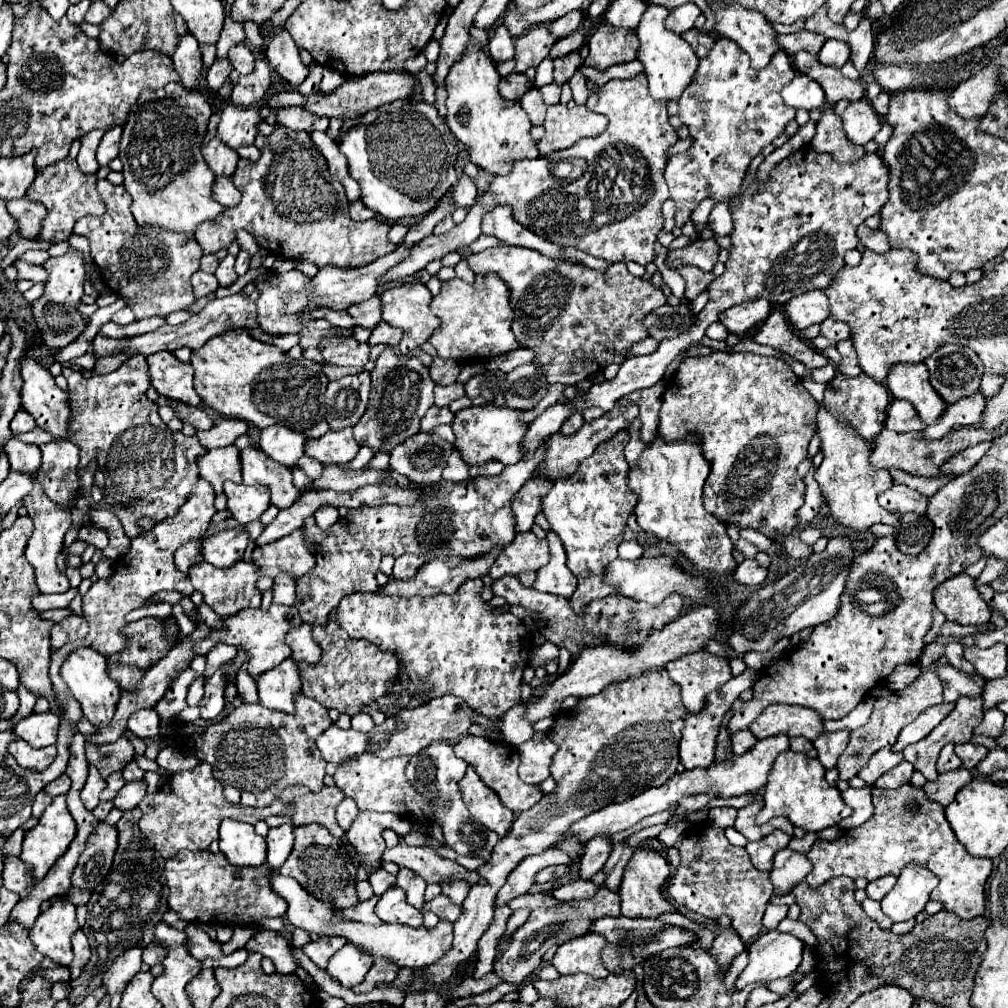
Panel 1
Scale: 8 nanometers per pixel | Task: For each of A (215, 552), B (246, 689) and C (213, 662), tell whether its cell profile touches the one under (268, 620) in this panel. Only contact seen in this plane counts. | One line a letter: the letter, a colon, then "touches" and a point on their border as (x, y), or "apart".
A: apart
B: touches (247, 669)
C: touches (222, 642)

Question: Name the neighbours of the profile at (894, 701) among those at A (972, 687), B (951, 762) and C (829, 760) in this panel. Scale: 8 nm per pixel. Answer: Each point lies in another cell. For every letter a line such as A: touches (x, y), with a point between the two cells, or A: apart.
A: touches (939, 683)
B: apart
C: touches (844, 749)

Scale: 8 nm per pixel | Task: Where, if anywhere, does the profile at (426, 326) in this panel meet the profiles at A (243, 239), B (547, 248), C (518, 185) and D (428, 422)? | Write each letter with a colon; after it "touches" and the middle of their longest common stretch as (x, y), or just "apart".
A: apart
B: apart
C: touches (403, 280)
D: apart

